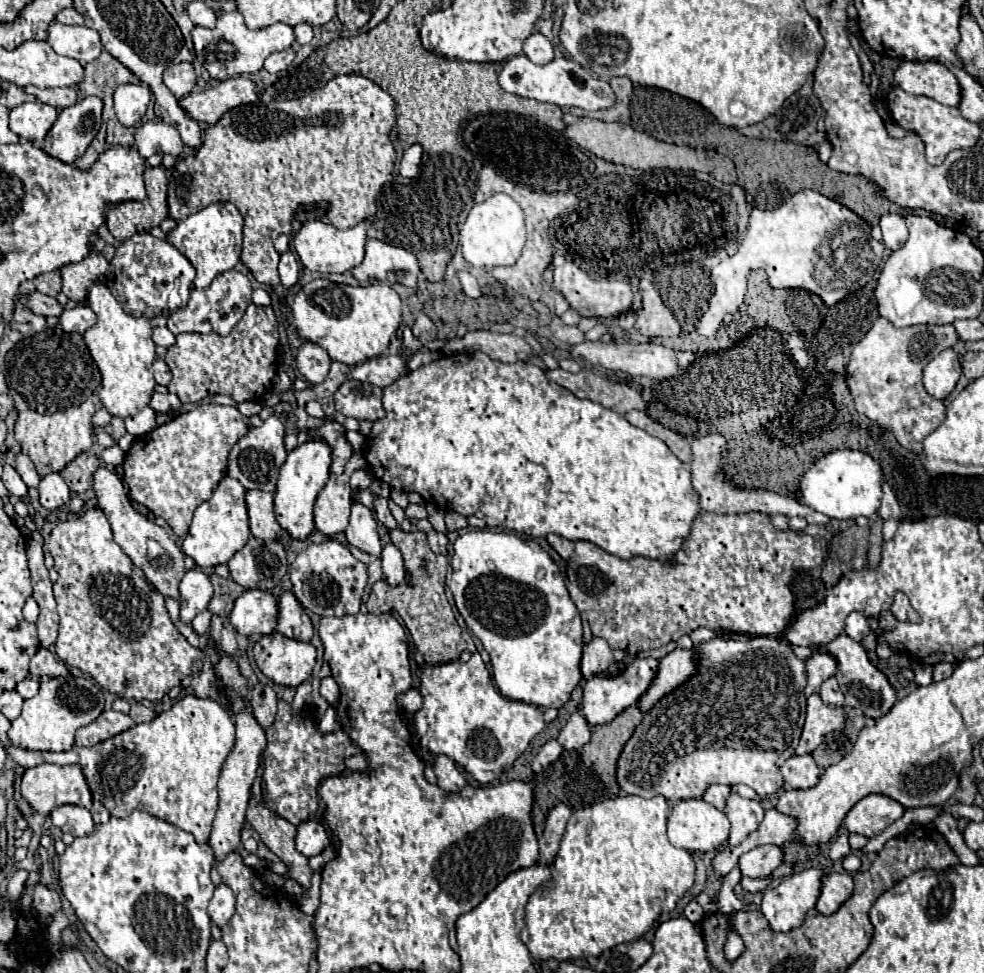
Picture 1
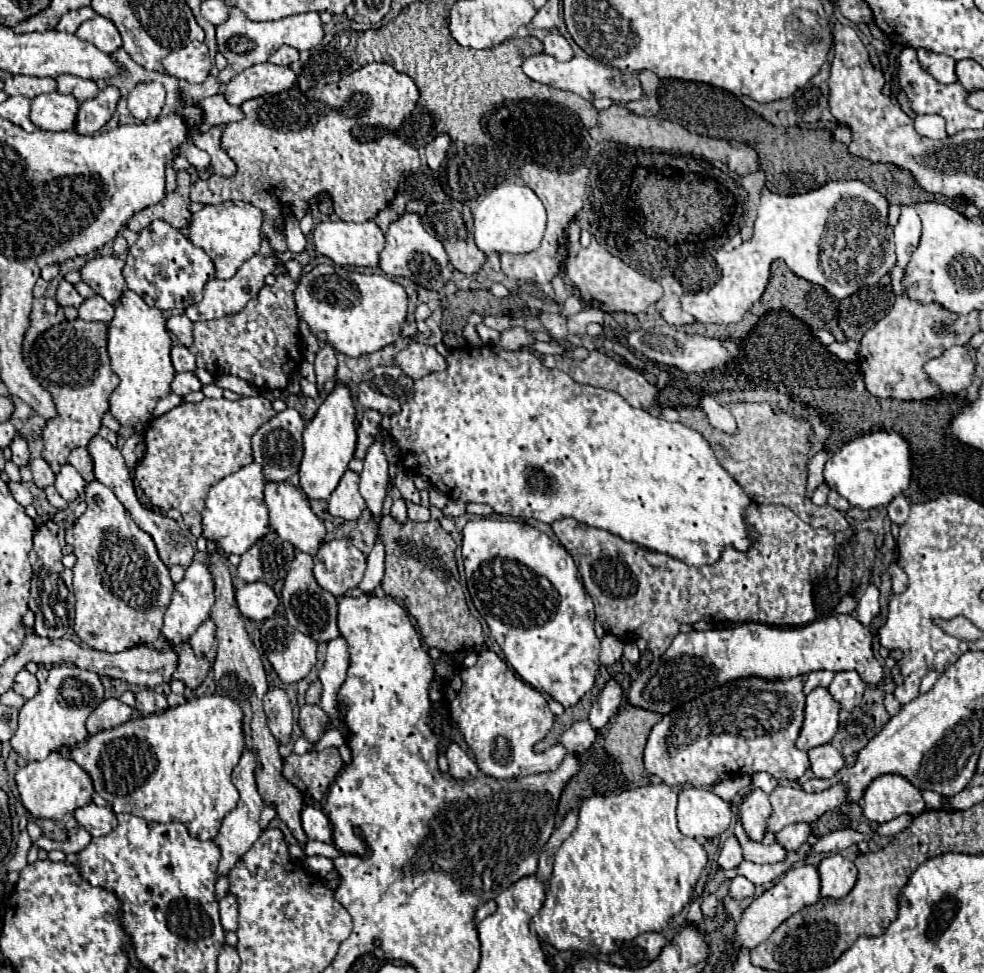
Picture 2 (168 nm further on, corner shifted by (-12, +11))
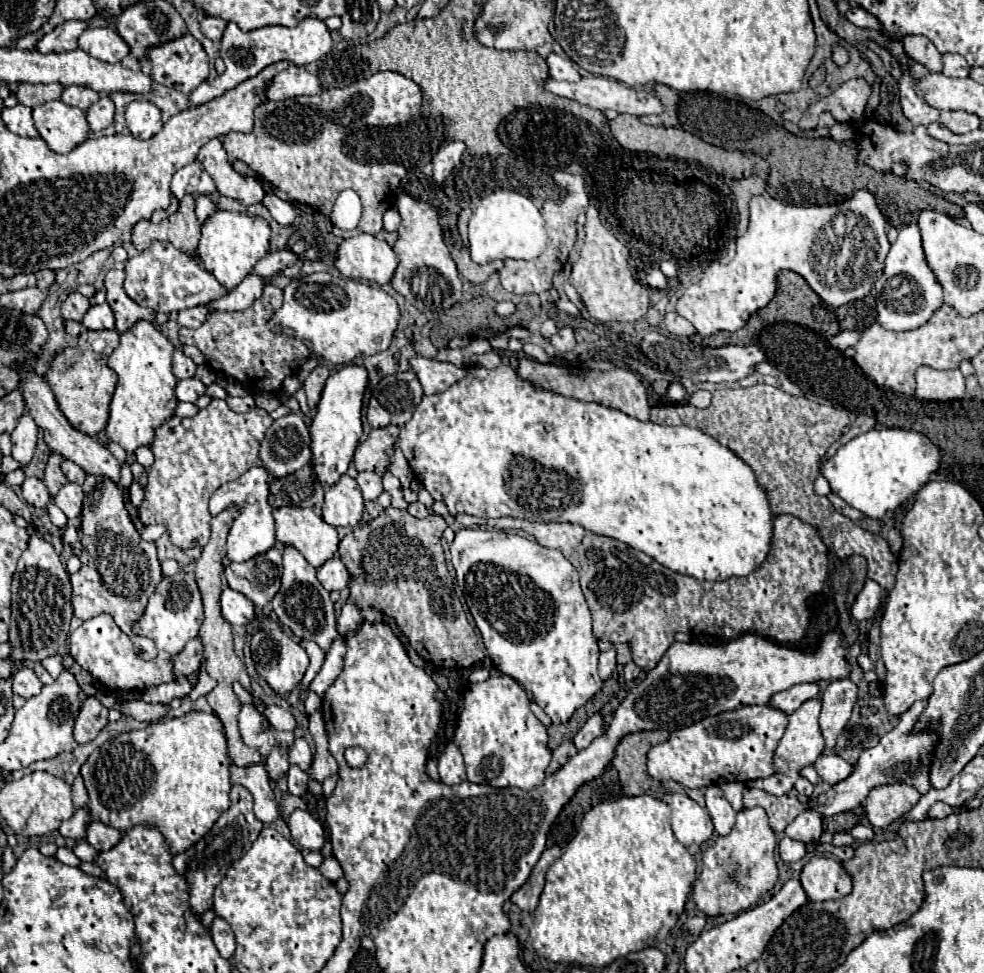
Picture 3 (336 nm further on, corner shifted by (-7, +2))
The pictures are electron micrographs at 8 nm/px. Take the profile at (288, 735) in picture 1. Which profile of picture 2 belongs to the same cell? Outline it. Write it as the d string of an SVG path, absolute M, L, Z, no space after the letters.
M336 747L304 755L292 753L284 761L284 775L302 793L310 795L314 801L320 801L322 795L328 791L330 783L340 773L342 765L344 763Z

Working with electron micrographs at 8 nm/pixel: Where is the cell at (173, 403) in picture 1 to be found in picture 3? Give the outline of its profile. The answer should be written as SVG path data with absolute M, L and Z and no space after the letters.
M187 378L179 380L175 386L175 396L181 402L195 402L199 396L205 394L205 384L197 378Z

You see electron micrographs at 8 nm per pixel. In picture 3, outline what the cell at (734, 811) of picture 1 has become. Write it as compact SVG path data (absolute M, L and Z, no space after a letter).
M745 808L737 814L737 822L729 836L717 838L703 852L701 874L693 884L693 900L701 912L711 914L737 914L757 904L777 882L775 852L777 840L767 822L763 808Z

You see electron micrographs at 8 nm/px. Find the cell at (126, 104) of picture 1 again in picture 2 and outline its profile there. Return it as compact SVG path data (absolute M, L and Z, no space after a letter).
M140 83L128 95L128 111L138 121L156 119L164 105L164 85L162 83Z

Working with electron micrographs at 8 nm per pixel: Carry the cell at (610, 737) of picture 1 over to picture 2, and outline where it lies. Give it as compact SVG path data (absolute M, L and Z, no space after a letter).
M632 705L618 711L610 733L604 741L604 749L622 765L622 773L630 787L640 787L650 783L650 775L642 763L642 751L650 729L662 719L658 713L644 709L634 709Z

